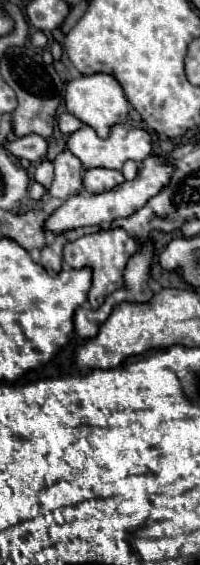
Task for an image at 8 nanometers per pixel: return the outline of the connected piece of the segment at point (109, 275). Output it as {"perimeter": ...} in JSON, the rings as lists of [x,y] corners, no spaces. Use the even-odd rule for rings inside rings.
{"perimeter":[[[122,228],[116,230],[100,230],[96,234],[88,234],[76,242],[68,242],[64,246],[64,262],[70,268],[90,268],[92,270],[92,288],[88,292],[88,302],[92,306],[92,310],[96,310],[106,296],[110,296],[112,292],[116,292],[118,288],[124,286],[124,278],[122,272],[126,268],[126,262],[130,256],[136,254],[136,242],[122,232]]]}

